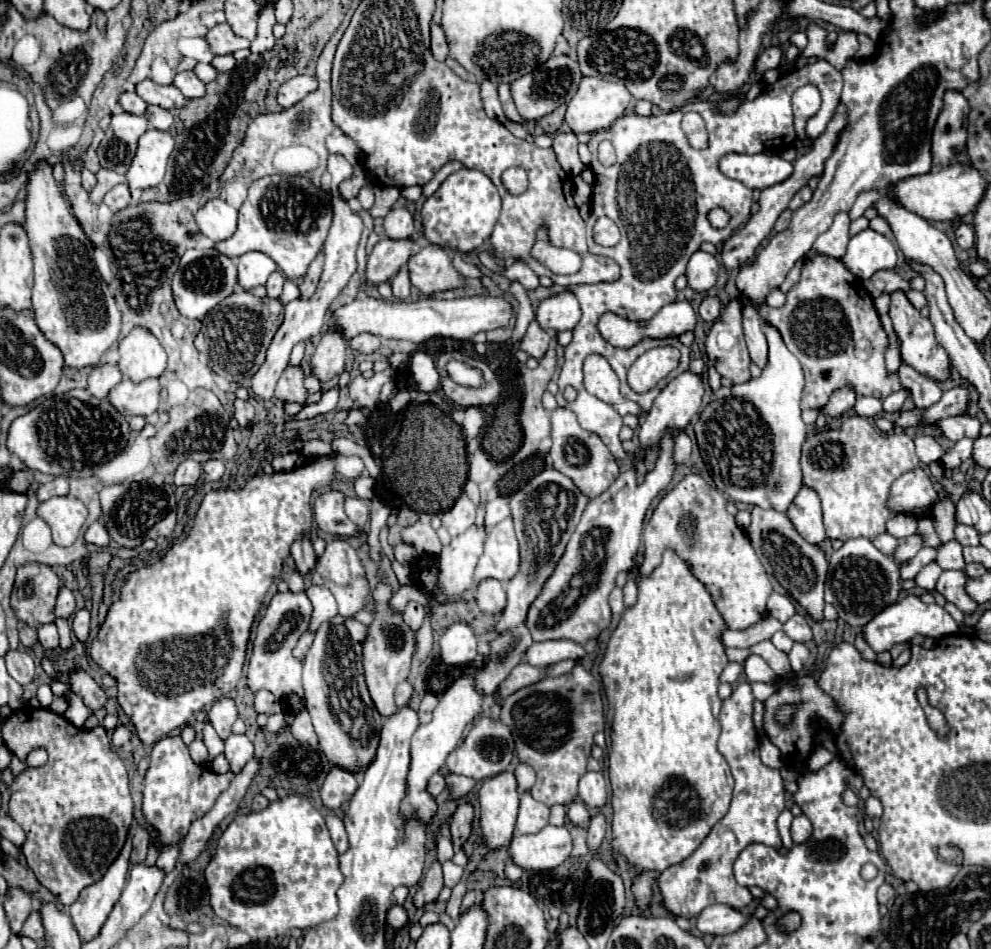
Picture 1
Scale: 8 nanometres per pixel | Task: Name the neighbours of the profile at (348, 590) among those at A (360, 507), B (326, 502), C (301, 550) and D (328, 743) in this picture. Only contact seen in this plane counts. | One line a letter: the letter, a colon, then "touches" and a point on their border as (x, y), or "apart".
A: apart
B: touches (340, 537)
C: touches (314, 565)
D: touches (345, 616)

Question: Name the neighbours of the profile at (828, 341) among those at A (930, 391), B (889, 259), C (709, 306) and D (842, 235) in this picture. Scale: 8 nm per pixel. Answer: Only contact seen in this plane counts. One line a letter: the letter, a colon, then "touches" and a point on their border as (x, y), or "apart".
A: touches (899, 379)
B: touches (850, 271)
C: apart
D: touches (825, 255)

